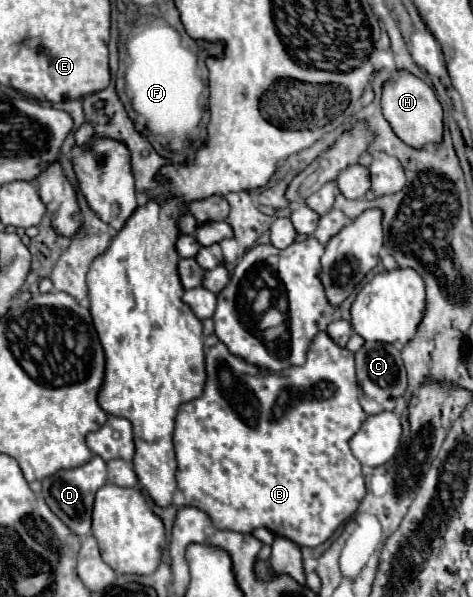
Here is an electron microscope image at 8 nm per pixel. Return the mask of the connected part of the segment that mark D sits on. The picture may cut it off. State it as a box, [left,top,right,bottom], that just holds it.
[42,456,106,536]

